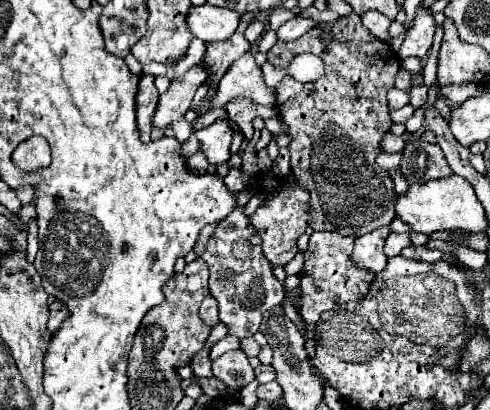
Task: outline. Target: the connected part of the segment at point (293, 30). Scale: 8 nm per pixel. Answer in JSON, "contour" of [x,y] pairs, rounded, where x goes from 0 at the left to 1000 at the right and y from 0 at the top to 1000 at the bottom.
{"contour":[[[600,41],[600,46],[592,46],[592,51],[584,51],[571,71],[567,71],[567,95],[576,95],[576,100],[600,100],[600,95],[608,95],[612,85],[620,85],[620,80],[629,80],[633,71],[641,71],[649,61],[649,51],[641,51],[641,46],[624,46],[624,41]]]}

